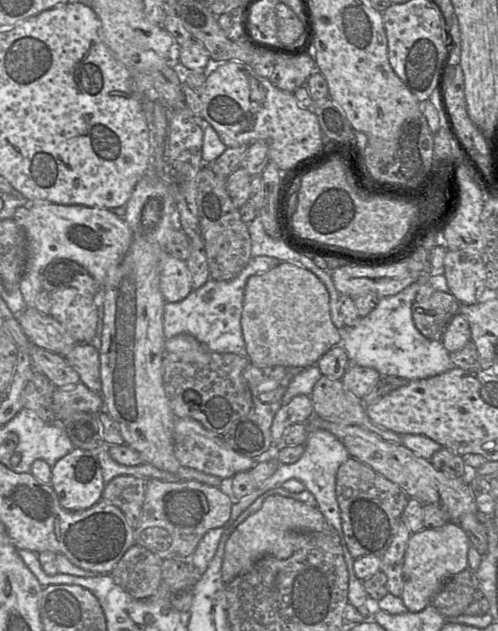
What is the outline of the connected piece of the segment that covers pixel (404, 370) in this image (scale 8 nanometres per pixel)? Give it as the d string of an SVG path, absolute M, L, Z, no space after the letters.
M413 283L396 295L381 298L377 307L352 327L340 330L341 345L351 364L371 367L382 376L396 376L420 380L442 374L455 367L450 352L441 340L429 340L416 328L412 318L412 304L420 285Z

